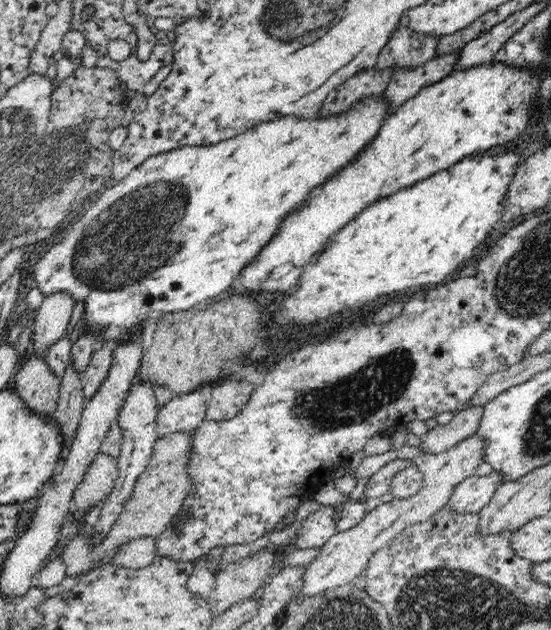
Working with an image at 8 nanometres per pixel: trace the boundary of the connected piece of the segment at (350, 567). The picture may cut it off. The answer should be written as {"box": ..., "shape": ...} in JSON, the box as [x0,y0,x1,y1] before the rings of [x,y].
{"box":[295,434,488,598],"shape":[[[475,434],[438,454],[420,454],[414,457],[414,466],[424,476],[424,484],[412,498],[394,499],[380,504],[368,512],[356,526],[334,533],[321,547],[319,553],[305,565],[304,584],[295,592],[295,598],[310,598],[326,590],[333,590],[354,583],[367,568],[372,554],[387,545],[394,537],[410,525],[432,518],[438,510],[446,507],[453,488],[475,475],[476,468],[484,464],[484,448],[488,443]]]}

